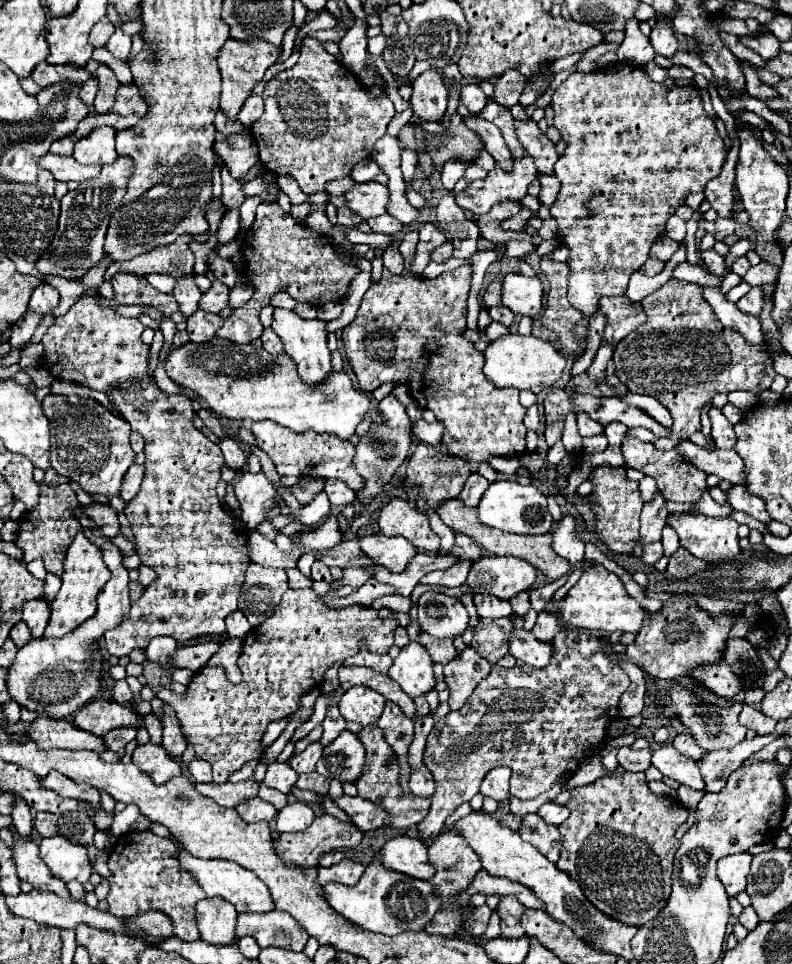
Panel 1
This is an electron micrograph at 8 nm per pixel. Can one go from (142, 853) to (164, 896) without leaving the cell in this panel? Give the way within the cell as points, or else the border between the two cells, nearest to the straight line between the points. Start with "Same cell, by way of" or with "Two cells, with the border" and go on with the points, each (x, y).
Same cell, by way of (144, 892)

